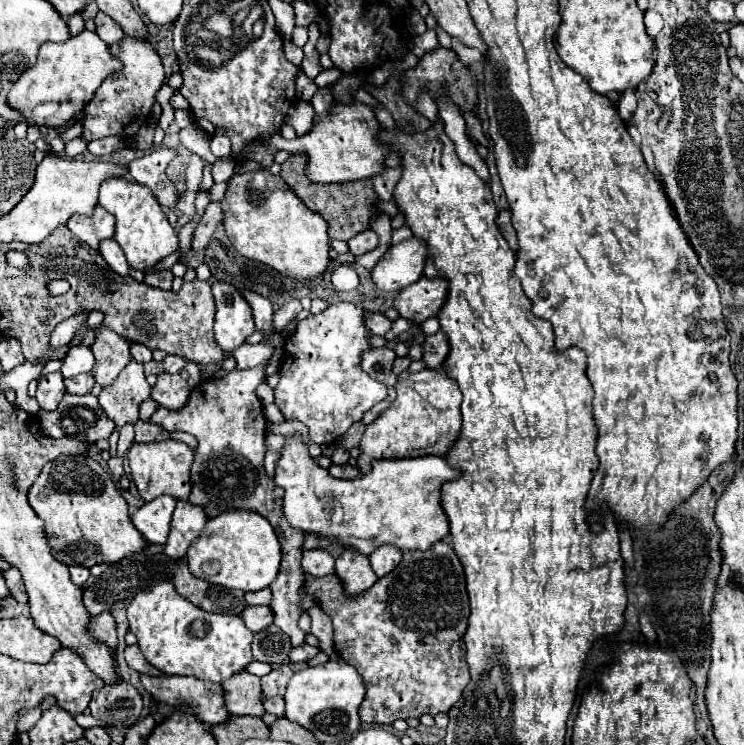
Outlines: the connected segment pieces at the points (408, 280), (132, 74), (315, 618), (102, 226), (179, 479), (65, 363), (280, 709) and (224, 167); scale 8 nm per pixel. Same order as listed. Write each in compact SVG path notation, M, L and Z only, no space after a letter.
M408 238L386 250L372 268L372 282L384 292L402 290L422 276L424 260L426 244L418 238Z
M124 36L120 44L110 46L110 54L122 60L122 72L114 72L110 80L102 82L102 88L94 94L94 100L84 108L84 138L96 140L102 136L118 136L130 138L138 132L138 128L148 120L152 104L156 102L156 92L164 84L164 66L154 50L154 46L146 38Z
M320 606L310 608L308 614L310 614L310 618L312 618L312 628L310 628L310 632L320 640L320 650L326 652L328 656L336 654L334 642L332 642L332 622L330 622L330 618L320 610Z
M96 206L90 216L74 214L66 226L76 238L92 248L98 248L100 240L114 236L114 216L110 216L110 212L106 212L102 206Z
M164 440L164 442L134 442L128 452L128 464L132 480L140 496L148 502L162 494L168 494L176 500L188 500L190 496L190 464L194 462L194 450L184 442Z
M76 346L76 348L70 348L66 358L62 360L62 376L64 378L72 378L72 376L78 376L82 372L90 372L94 368L94 356L92 356L92 350L90 348L84 348L84 346Z
M270 696L264 698L264 710L274 714L274 716L284 716L284 698L282 696Z
M230 158L216 160L216 162L212 164L212 178L214 178L214 182L216 182L216 184L218 184L218 182L226 182L230 176L234 176L234 168L236 168L236 164L234 164L234 160L230 160Z

